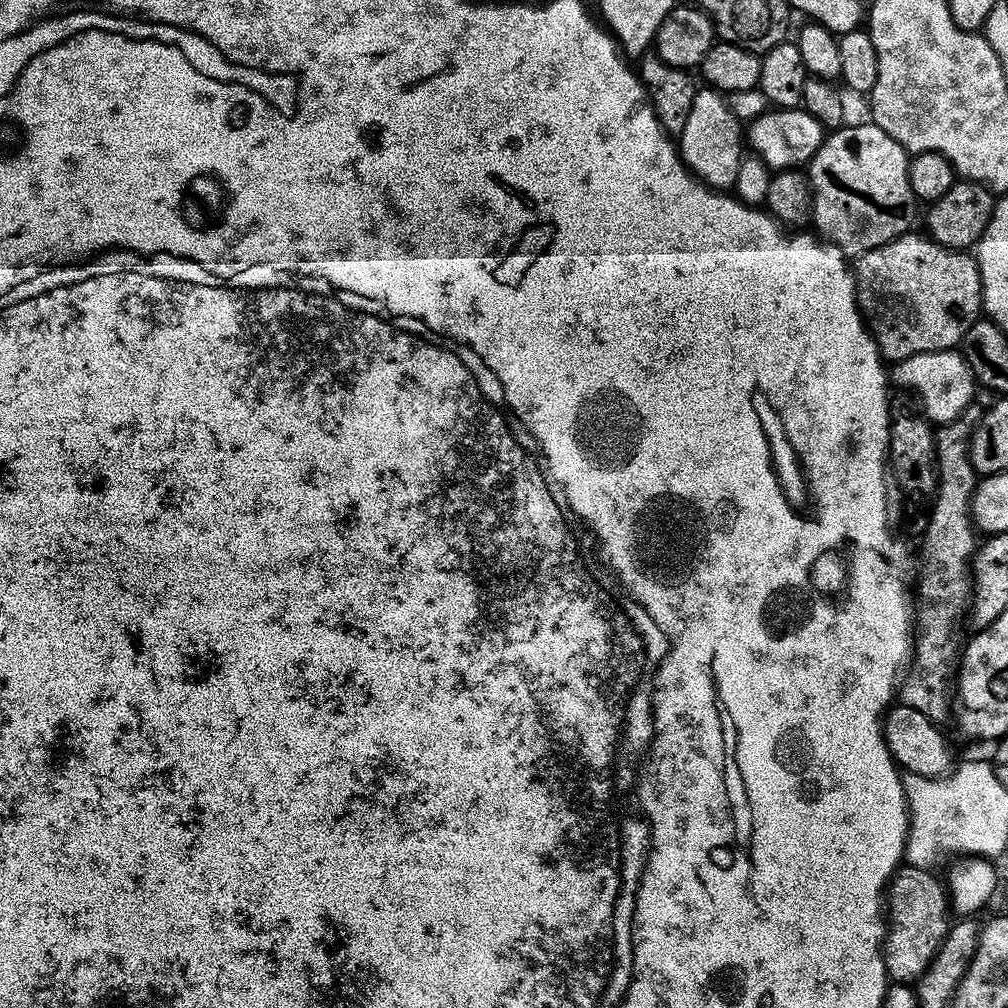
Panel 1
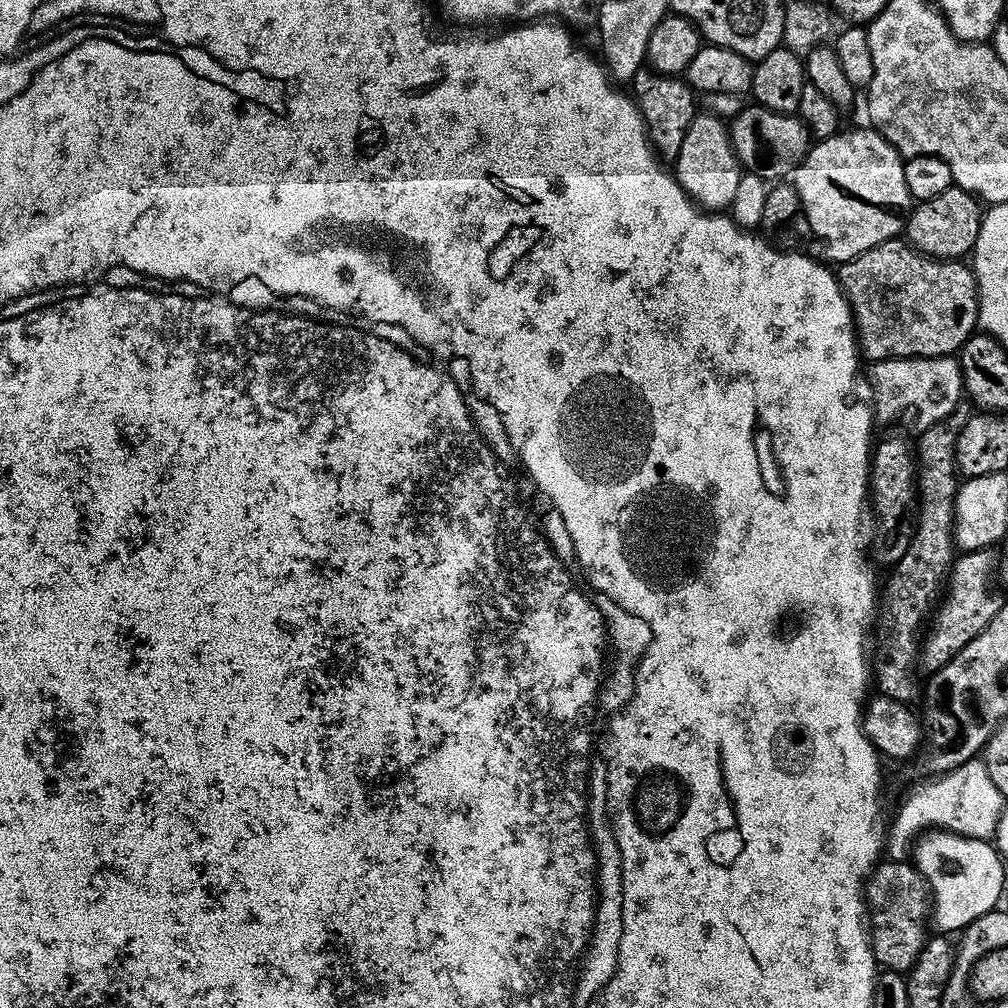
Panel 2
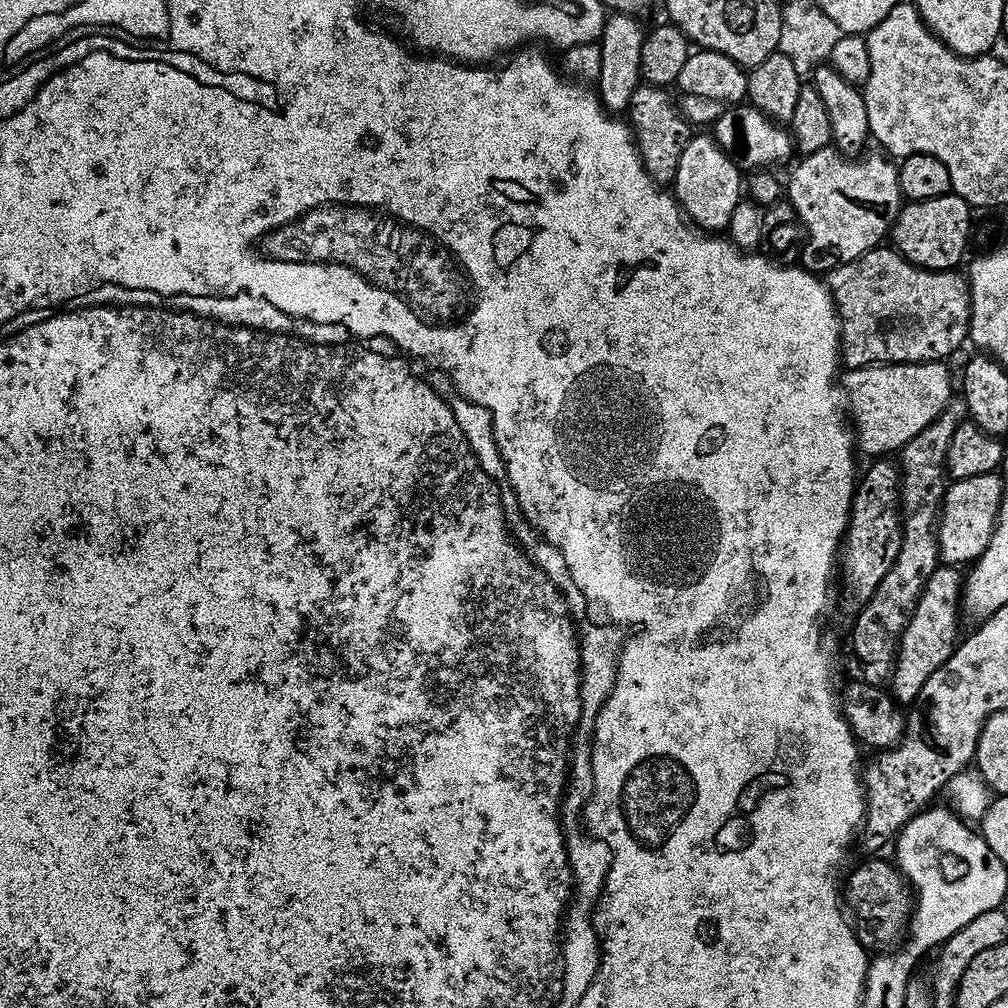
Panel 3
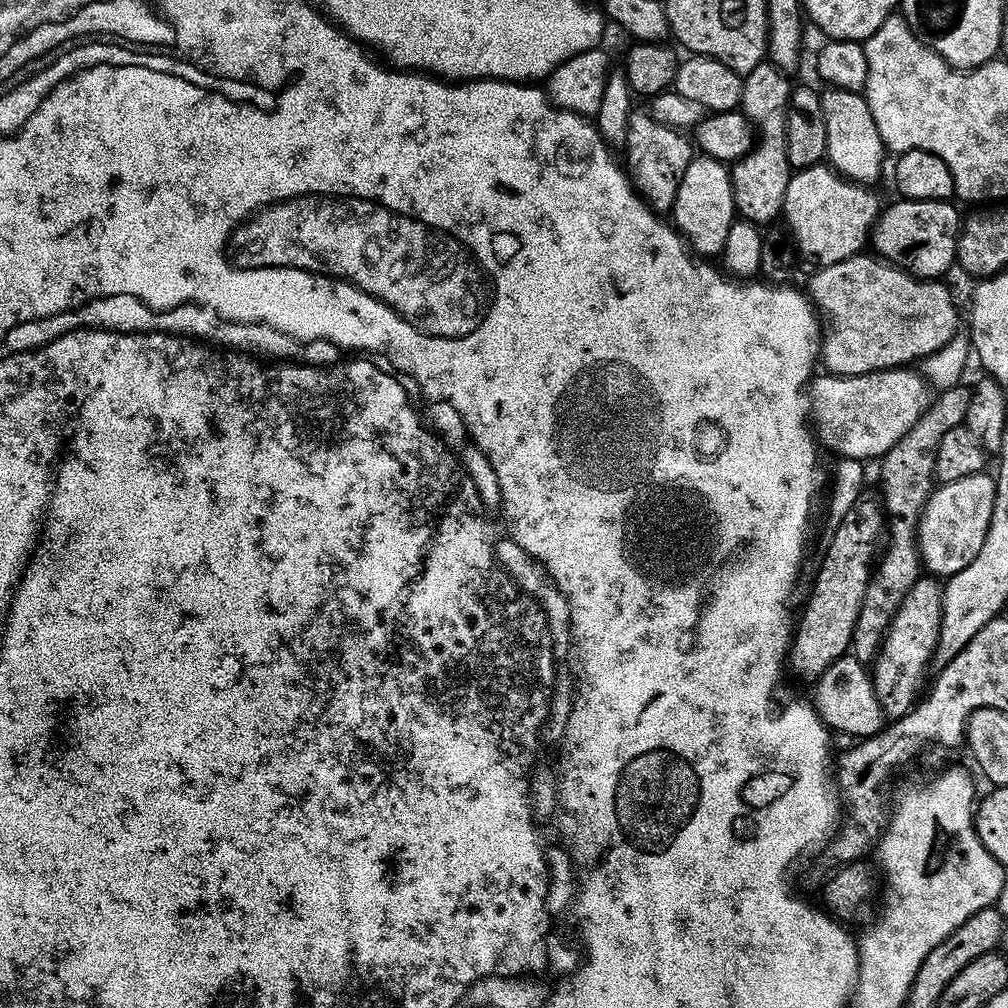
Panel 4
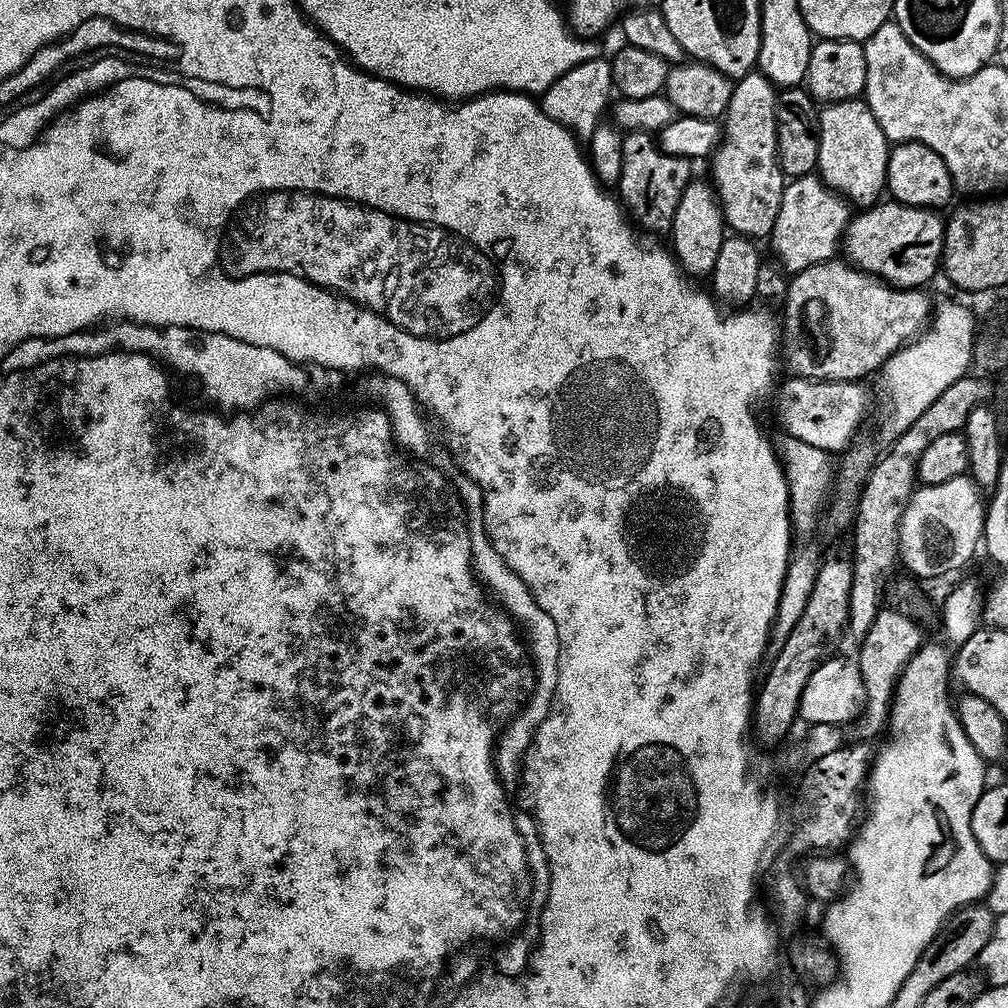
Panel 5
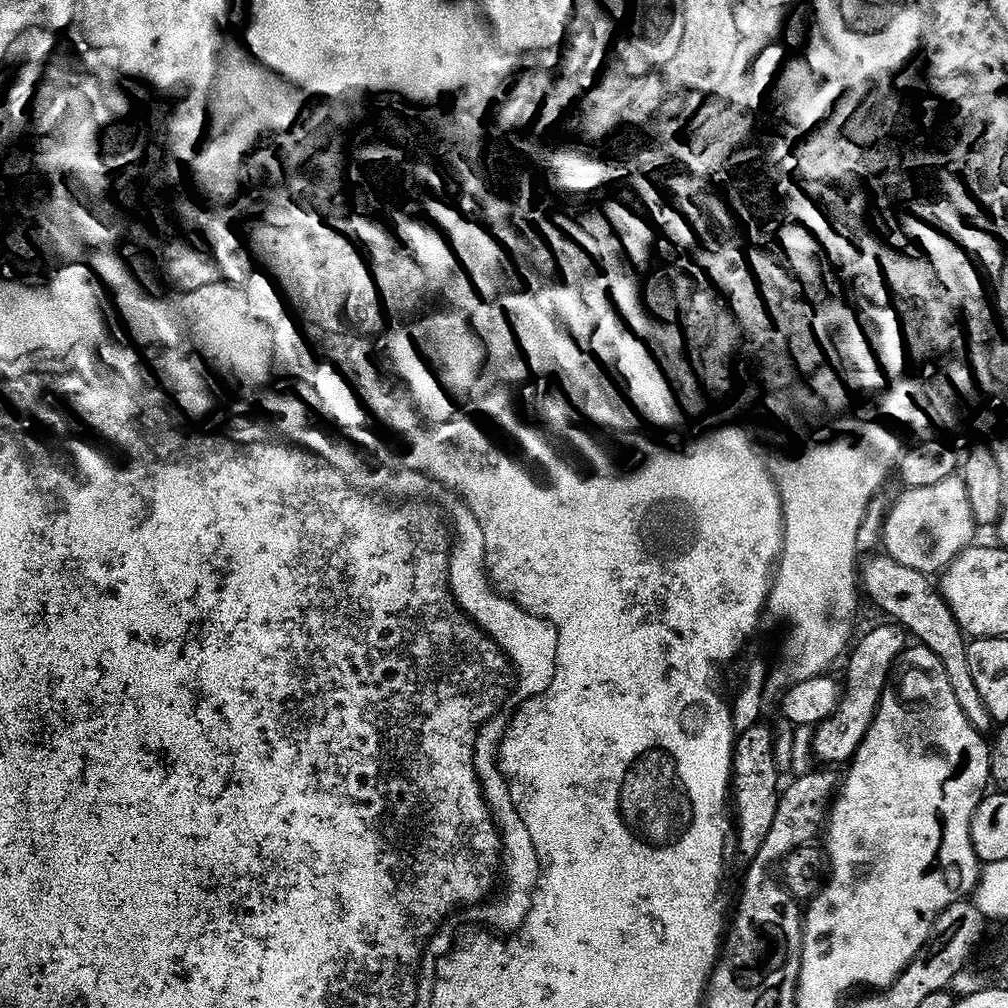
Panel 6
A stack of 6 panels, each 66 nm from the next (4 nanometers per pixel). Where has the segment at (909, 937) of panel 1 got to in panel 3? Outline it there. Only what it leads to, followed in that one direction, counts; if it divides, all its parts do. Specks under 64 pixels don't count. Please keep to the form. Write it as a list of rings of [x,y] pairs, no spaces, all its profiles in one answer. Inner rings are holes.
[[[864,858],[849,876],[847,873],[842,904],[865,949],[872,954],[884,954],[905,939],[912,918],[914,893],[904,873],[891,859],[876,859],[880,858]]]

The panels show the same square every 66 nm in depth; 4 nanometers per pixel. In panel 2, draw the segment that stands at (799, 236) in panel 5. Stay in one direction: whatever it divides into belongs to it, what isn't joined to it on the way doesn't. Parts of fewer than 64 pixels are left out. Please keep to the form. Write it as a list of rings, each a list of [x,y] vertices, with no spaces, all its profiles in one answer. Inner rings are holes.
[[[868,126],[856,128],[853,132],[841,131],[825,140],[816,140],[809,147],[806,158],[796,167],[794,183],[800,195],[800,207],[810,222],[813,237],[817,241],[820,239],[825,261],[836,266],[842,265],[882,242],[897,239],[905,231],[914,201],[906,186],[904,162],[905,157],[897,152],[896,147]]]

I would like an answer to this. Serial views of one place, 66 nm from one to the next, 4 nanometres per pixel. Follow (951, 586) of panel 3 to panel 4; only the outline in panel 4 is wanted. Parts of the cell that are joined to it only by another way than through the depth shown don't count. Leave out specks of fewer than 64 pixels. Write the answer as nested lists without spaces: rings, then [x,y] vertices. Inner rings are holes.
[[[931,574],[921,575],[906,594],[906,598],[892,615],[892,621],[884,640],[880,643],[880,653],[870,668],[872,685],[885,717],[902,719],[917,703],[916,691],[924,680],[924,671],[933,663],[939,642],[939,628],[943,618],[944,584]]]

